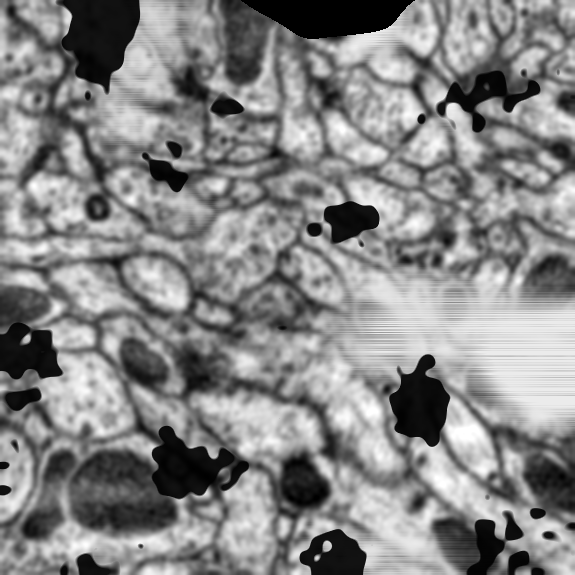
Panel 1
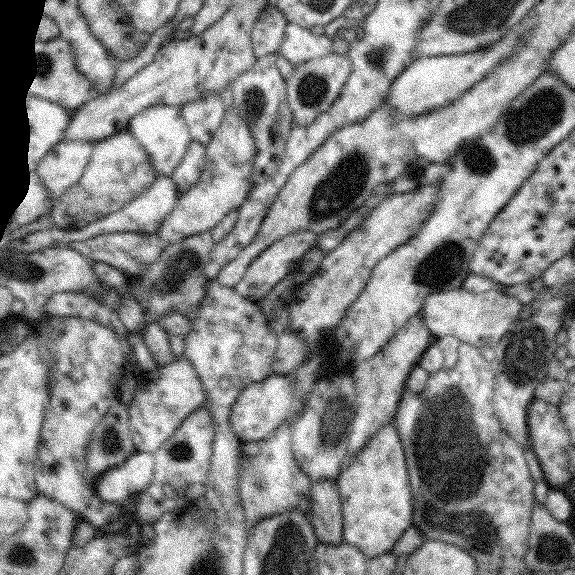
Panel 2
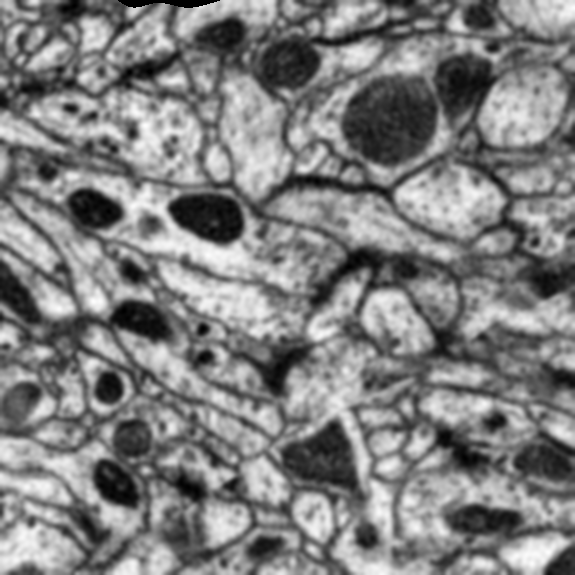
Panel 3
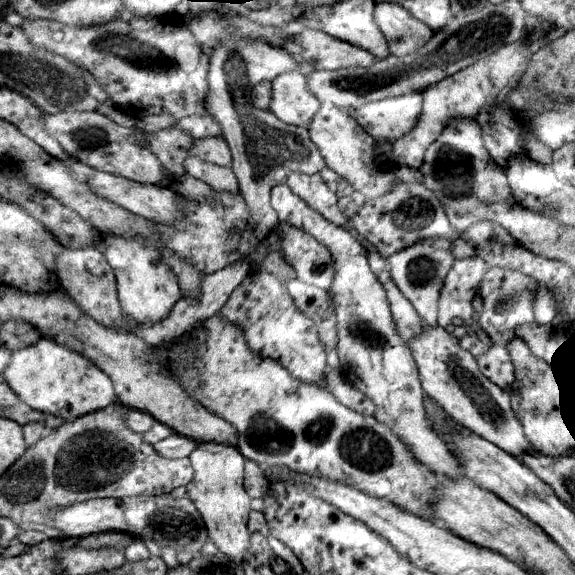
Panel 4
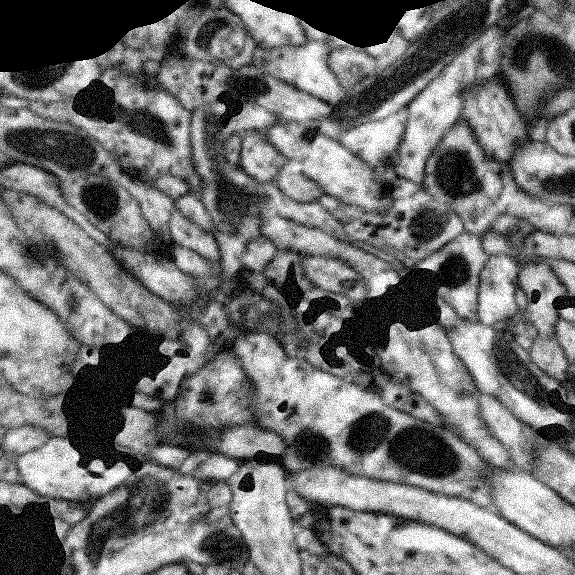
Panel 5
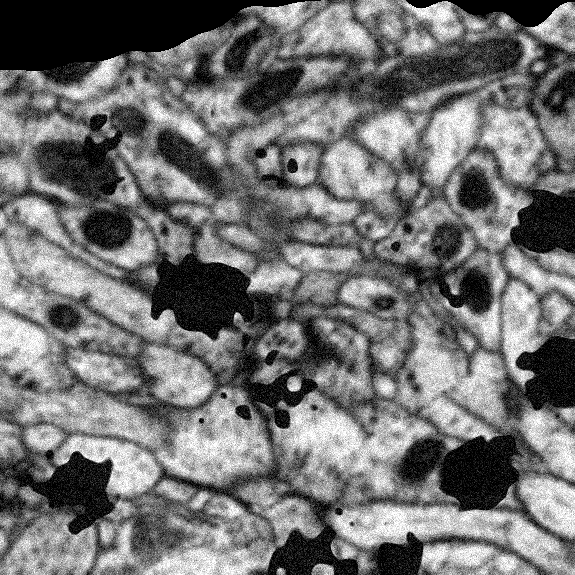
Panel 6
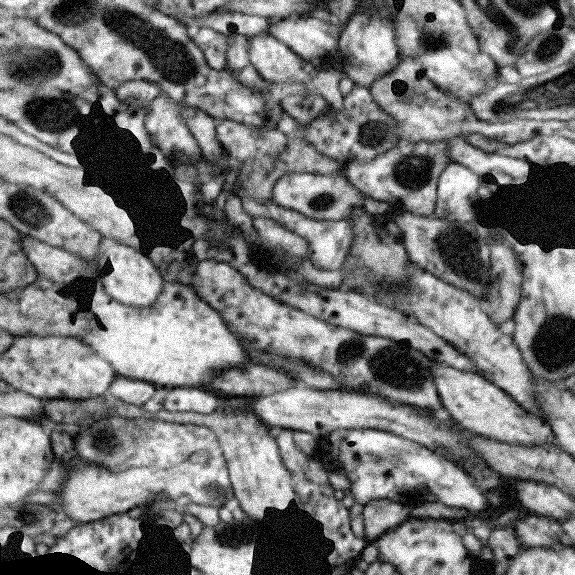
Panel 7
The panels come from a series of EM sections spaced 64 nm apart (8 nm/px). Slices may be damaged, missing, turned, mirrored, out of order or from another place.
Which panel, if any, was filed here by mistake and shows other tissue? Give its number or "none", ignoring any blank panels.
none

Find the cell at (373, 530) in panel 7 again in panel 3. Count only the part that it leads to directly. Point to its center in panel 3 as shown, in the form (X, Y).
(94, 79)

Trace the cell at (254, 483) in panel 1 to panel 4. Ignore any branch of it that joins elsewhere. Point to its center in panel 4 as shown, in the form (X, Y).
(218, 489)

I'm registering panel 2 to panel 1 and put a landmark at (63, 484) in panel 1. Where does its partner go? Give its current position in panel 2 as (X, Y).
(442, 508)

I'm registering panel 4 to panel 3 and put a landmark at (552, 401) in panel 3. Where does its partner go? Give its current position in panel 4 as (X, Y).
(28, 144)

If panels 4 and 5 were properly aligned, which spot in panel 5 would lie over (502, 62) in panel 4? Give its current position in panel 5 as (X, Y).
(485, 45)

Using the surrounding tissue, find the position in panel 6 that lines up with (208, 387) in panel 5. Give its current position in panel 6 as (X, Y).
(209, 420)

